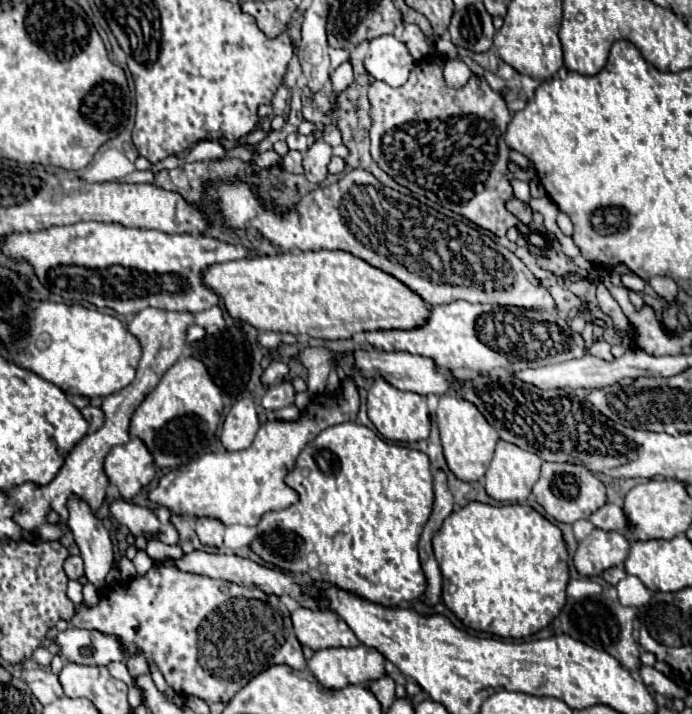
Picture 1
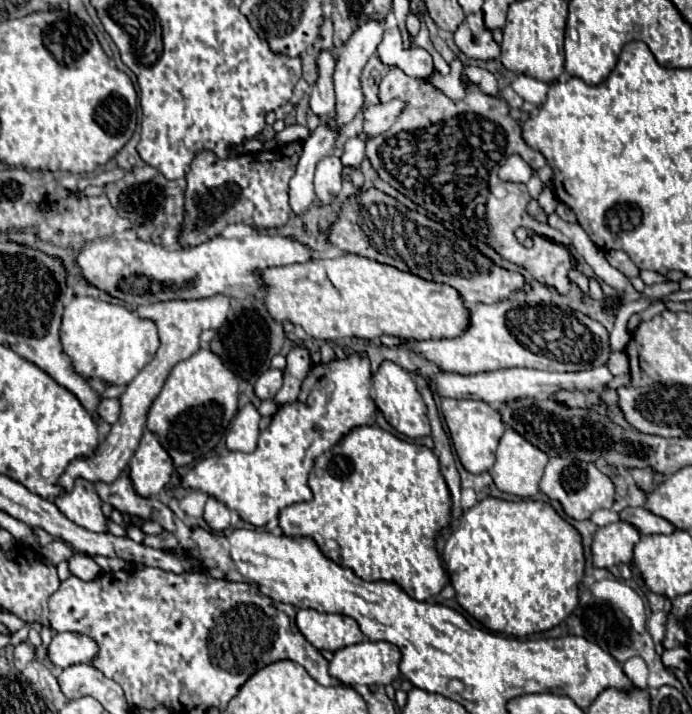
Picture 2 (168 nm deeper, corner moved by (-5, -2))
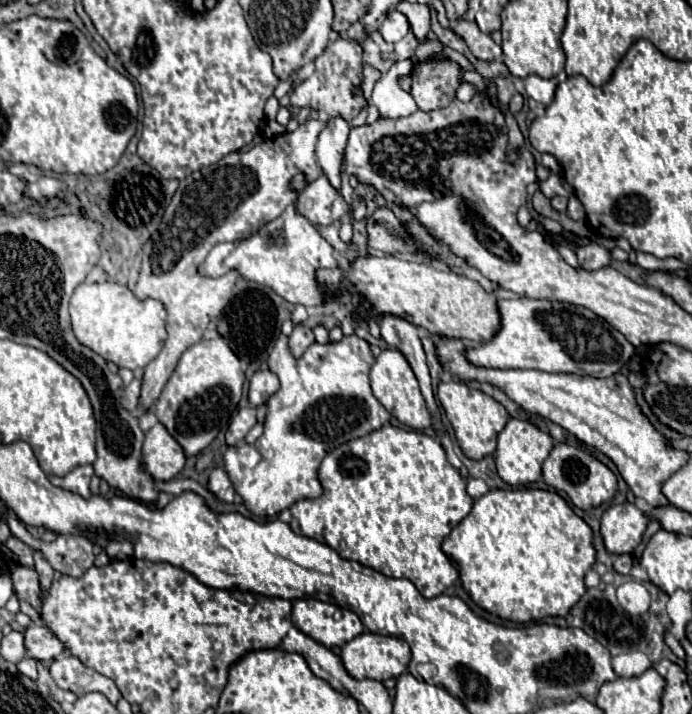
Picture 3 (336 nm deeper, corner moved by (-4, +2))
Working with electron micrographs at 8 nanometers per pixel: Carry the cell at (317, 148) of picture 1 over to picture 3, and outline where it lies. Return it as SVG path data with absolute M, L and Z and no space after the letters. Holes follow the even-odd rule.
M320 173L320 177L314 179L298 197L298 211L312 225L330 225L350 213L350 207L342 193L330 185L328 177Z

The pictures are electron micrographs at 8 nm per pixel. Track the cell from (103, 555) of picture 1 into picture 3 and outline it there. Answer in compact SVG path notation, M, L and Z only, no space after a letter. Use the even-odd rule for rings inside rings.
M84 465L84 467L72 469L66 477L52 477L50 475L50 483L56 485L56 487L60 487L60 489L68 489L72 493L78 493L82 497L92 497L90 489L88 489L92 475L94 475L92 465Z

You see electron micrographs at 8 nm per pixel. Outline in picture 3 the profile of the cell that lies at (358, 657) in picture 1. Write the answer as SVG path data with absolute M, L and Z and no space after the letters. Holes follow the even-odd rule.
M364 631L362 635L354 637L342 647L340 653L344 669L354 677L354 679L374 679L374 681L386 681L390 677L400 677L410 661L410 647L406 645L404 639L398 637L388 637L388 635L378 635L378 633L368 633Z

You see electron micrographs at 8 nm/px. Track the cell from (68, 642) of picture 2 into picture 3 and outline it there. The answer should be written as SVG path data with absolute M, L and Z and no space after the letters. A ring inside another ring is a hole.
M38 625L26 629L24 645L26 645L26 655L36 661L54 661L66 651L66 645L62 645L62 641L58 641L58 637L50 633L50 629Z

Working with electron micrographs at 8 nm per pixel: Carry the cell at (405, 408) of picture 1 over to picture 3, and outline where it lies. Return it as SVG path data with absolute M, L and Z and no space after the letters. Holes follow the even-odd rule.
M386 349L386 351L380 353L380 357L376 359L376 363L370 369L370 385L372 385L374 397L400 423L404 423L404 425L408 425L410 429L416 429L416 431L422 431L422 429L430 427L430 413L428 413L424 397L420 393L418 381L414 377L414 373L412 373L406 357L398 349Z

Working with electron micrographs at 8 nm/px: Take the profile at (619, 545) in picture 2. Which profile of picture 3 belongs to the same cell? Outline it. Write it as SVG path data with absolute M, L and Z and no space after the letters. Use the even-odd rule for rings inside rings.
M632 503L608 507L602 515L600 527L606 551L612 555L632 553L634 547L640 543L646 525L646 515Z

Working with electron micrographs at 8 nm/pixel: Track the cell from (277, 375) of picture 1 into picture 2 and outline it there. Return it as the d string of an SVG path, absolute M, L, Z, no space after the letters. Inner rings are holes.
M269 369L267 373L263 373L257 383L255 383L255 395L263 401L263 399L273 399L275 393L281 389L283 385L283 373L279 369Z

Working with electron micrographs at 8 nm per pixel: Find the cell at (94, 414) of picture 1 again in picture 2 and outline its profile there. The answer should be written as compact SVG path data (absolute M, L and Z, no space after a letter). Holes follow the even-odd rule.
M103 399L101 405L99 405L99 413L105 419L105 423L113 425L119 419L119 413L121 413L119 399Z

